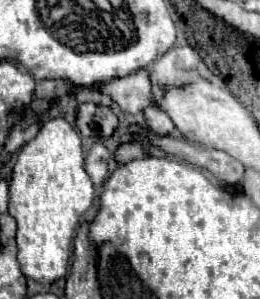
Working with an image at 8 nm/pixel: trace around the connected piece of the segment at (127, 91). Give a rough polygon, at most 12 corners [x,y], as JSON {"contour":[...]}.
{"contour":[[149,70],[95,84],[127,114],[157,106]]}

